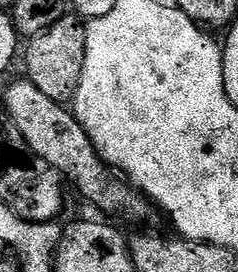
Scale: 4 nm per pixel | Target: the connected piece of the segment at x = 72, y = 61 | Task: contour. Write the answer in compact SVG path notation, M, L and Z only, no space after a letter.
M65 16L62 20L58 20L58 24L51 25L38 36L27 39L25 48L22 50L22 58L24 54L24 70L28 81L34 84L34 88L38 88L46 96L50 96L50 100L61 104L71 103L76 96L78 88L78 80L82 80L82 64L86 64L86 26L79 17Z

